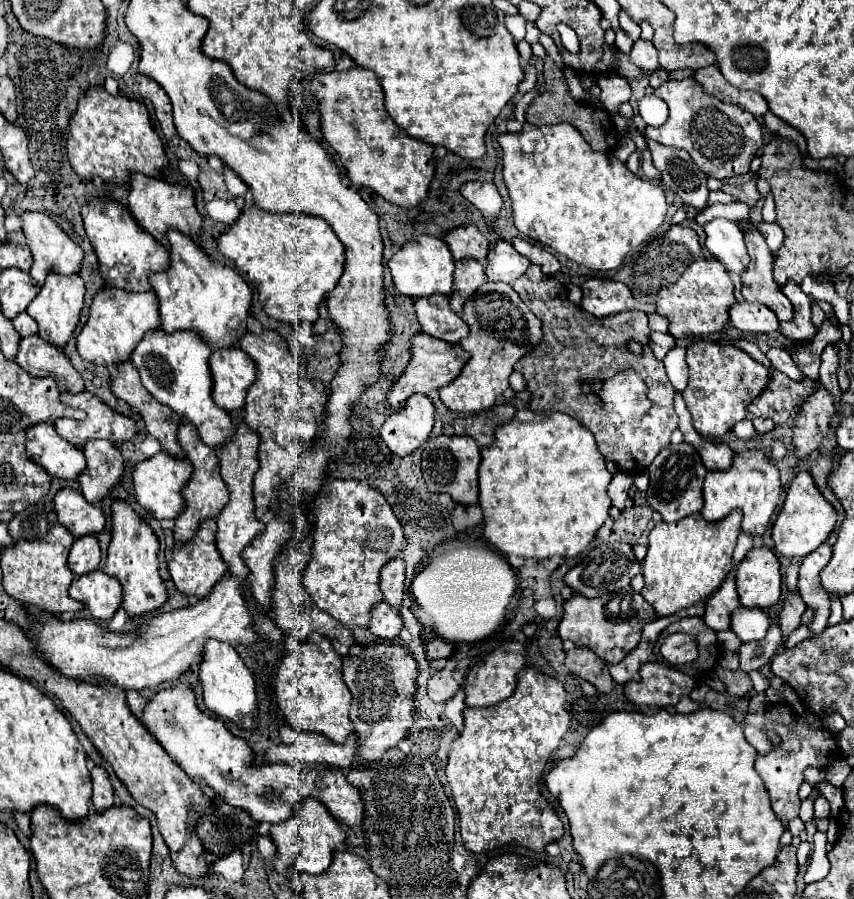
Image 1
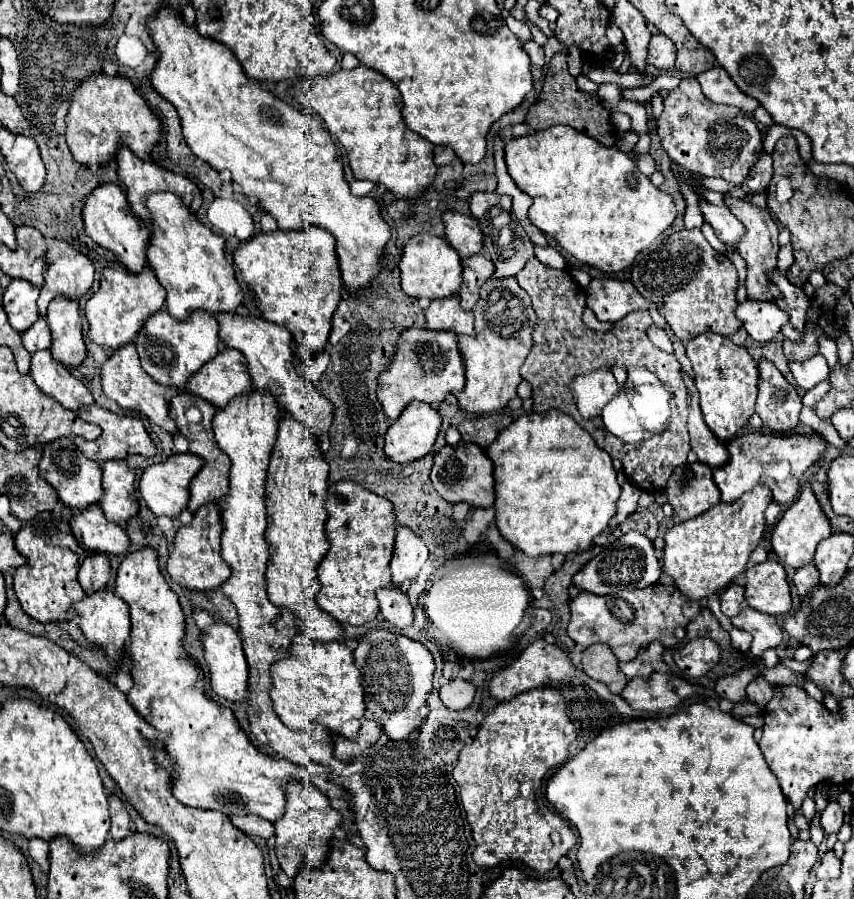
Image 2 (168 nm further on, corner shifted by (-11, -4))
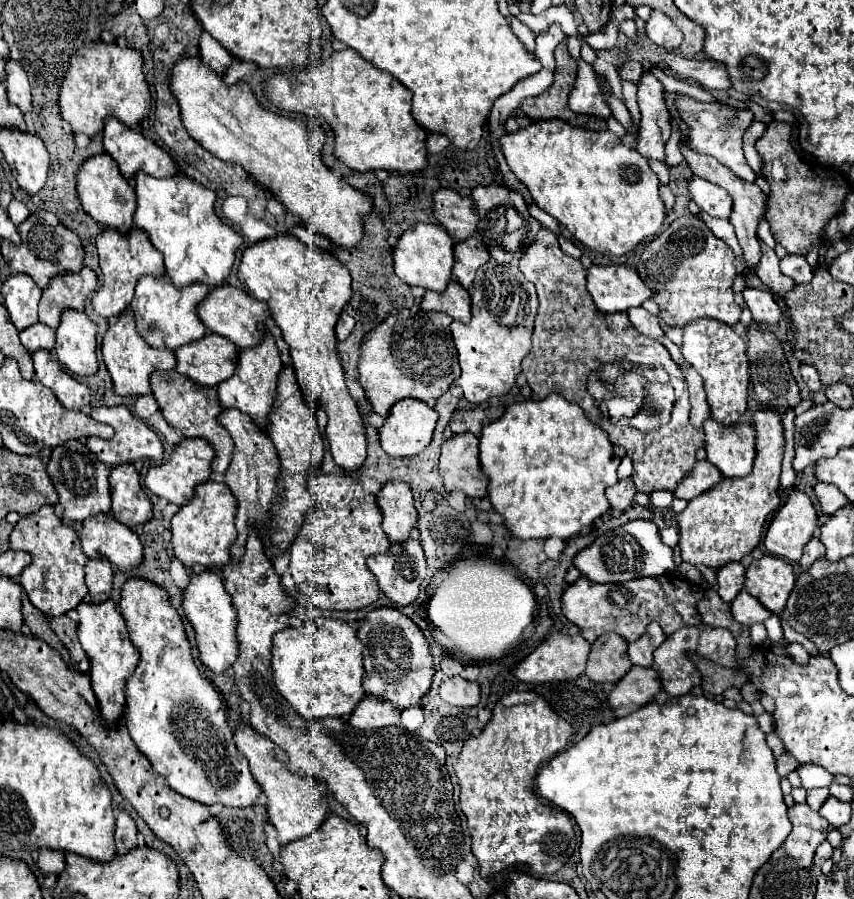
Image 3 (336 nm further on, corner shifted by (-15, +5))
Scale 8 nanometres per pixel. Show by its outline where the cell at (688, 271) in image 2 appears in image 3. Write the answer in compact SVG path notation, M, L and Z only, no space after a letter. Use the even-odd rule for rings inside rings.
M695 215L677 217L663 233L649 241L637 263L637 273L653 291L659 317L669 327L683 327L683 323L697 317L713 317L735 325L741 317L741 307L733 301L731 289L737 275L733 251Z

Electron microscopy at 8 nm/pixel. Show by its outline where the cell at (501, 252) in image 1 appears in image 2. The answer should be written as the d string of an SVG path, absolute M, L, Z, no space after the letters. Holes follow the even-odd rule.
M475 192L471 196L471 212L479 220L483 236L485 236L485 246L483 252L493 260L495 264L495 274L493 278L509 278L517 276L523 264L533 256L533 244L529 242L525 230L519 226L519 222L513 222L511 214L511 198L501 196L497 192Z

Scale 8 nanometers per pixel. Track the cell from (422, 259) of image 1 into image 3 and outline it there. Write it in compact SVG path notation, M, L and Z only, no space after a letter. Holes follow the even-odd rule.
M417 223L409 227L393 247L393 269L407 285L417 285L431 291L443 291L451 279L453 267L453 239L447 231L433 223Z

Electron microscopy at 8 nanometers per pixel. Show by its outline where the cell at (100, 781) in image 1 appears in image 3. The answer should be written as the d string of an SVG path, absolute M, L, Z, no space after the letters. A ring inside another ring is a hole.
M119 811L117 825L115 825L115 845L119 855L125 855L127 851L137 847L137 829L127 811Z

